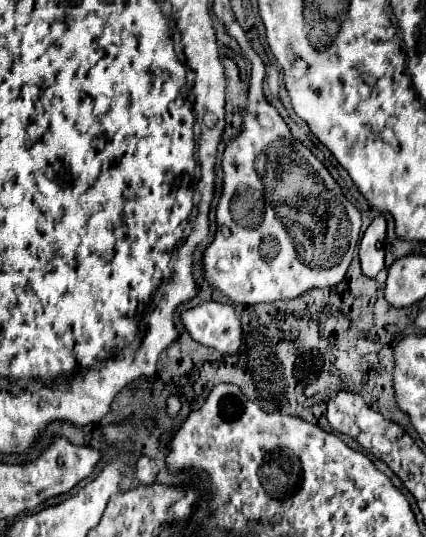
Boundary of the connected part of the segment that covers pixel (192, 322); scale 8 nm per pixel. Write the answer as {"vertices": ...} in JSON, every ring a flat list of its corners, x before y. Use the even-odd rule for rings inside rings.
{"vertices":[[210,301,182,311,180,323,192,341,224,355,234,353,240,345,240,319,236,317,234,307,228,303]]}

